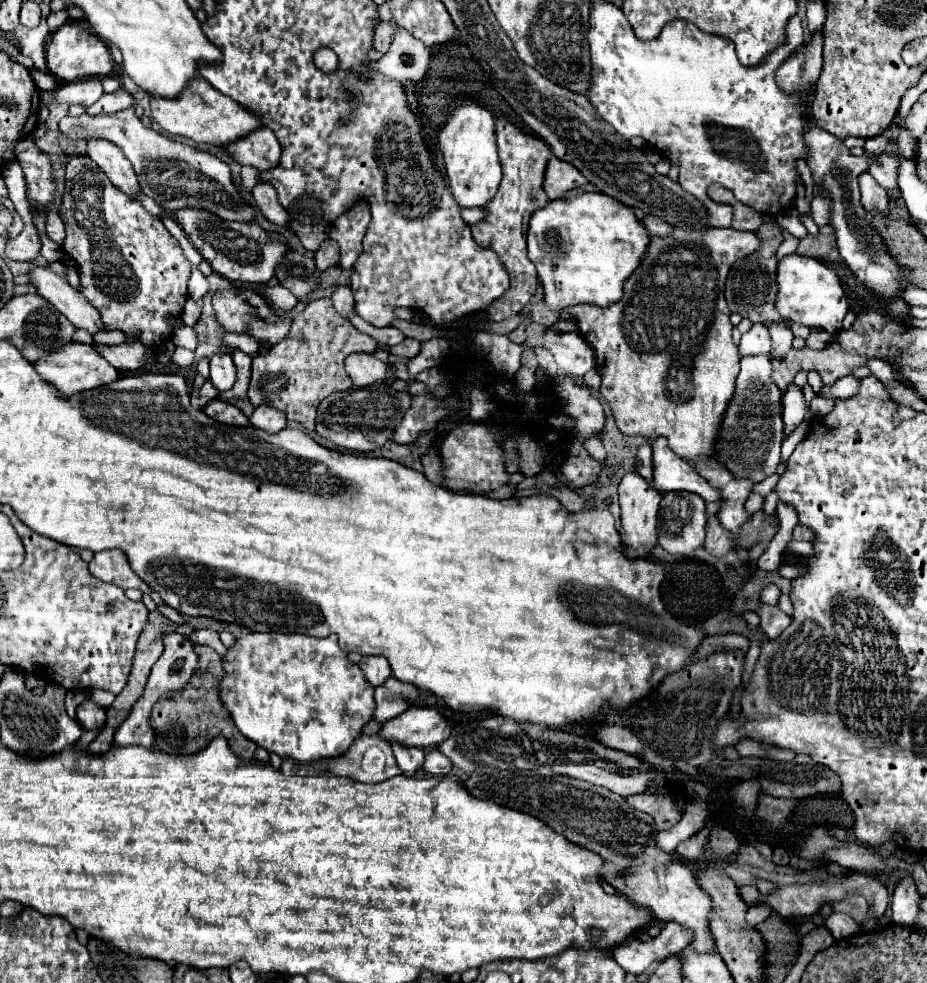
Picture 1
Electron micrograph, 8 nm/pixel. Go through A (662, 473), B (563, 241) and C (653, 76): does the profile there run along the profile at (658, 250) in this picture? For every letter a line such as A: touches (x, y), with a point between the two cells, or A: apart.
A: touches (690, 463)
B: touches (623, 284)
C: touches (720, 227)

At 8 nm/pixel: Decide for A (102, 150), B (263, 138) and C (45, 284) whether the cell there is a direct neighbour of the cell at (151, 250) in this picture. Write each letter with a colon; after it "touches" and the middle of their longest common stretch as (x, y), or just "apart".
A: touches (109, 179)
B: apart
C: touches (96, 310)

